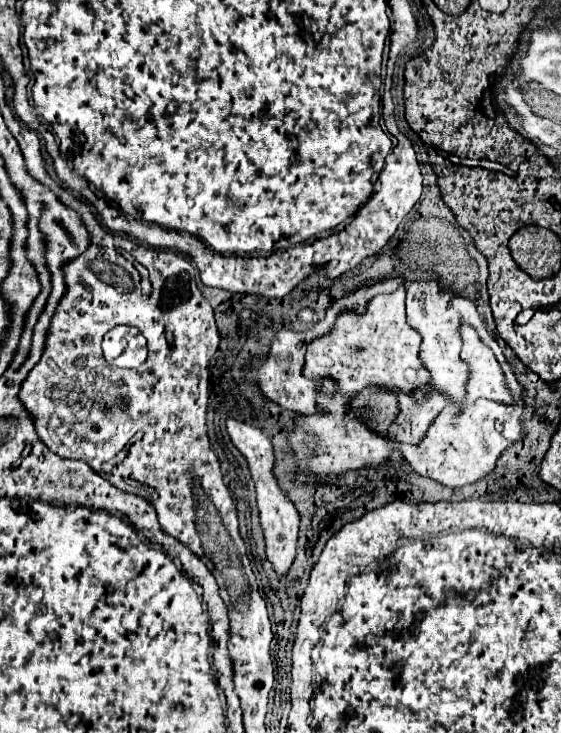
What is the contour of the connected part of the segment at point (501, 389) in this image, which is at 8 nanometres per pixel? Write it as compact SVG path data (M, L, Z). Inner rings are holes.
M471 326L461 328L461 336L463 336L461 356L471 366L471 380L467 386L463 406L473 404L473 400L477 400L477 398L511 402L511 394L505 386L503 370L501 370L497 358L493 356L493 352L479 340L477 332Z

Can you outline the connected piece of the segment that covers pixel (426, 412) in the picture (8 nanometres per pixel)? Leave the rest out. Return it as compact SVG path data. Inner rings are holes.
M401 394L399 396L401 414L395 420L395 424L391 426L389 434L403 442L421 440L421 436L425 434L425 426L431 424L431 418L435 418L443 406L445 406L445 398L437 396L437 394L433 398L429 398L423 406L415 406L415 402L409 398L409 394Z

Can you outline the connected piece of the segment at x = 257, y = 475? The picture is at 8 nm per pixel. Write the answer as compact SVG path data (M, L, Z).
M235 420L227 422L227 432L229 432L235 448L247 458L247 464L249 464L249 470L251 470L251 476L255 482L257 504L259 504L259 512L261 512L261 526L263 526L263 534L265 534L265 542L267 542L267 558L269 558L269 562L273 562L273 566L279 574L285 574L295 558L299 512L297 512L295 504L289 500L287 492L279 486L279 482L273 474L273 466L275 466L273 444L259 428L253 428L249 424L241 424Z

